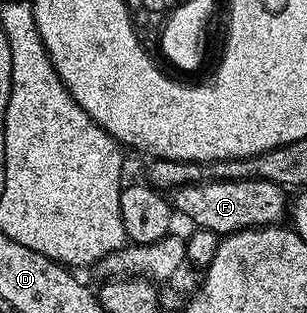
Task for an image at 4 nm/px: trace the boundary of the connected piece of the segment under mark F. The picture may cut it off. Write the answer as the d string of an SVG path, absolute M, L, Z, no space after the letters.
M245 179L244 181L210 181L200 185L186 185L174 190L169 200L174 212L183 217L188 217L190 223L197 229L208 229L220 235L239 233L243 229L257 229L268 225L279 225L284 220L289 209L289 197L286 197L284 186L266 181L265 179Z

